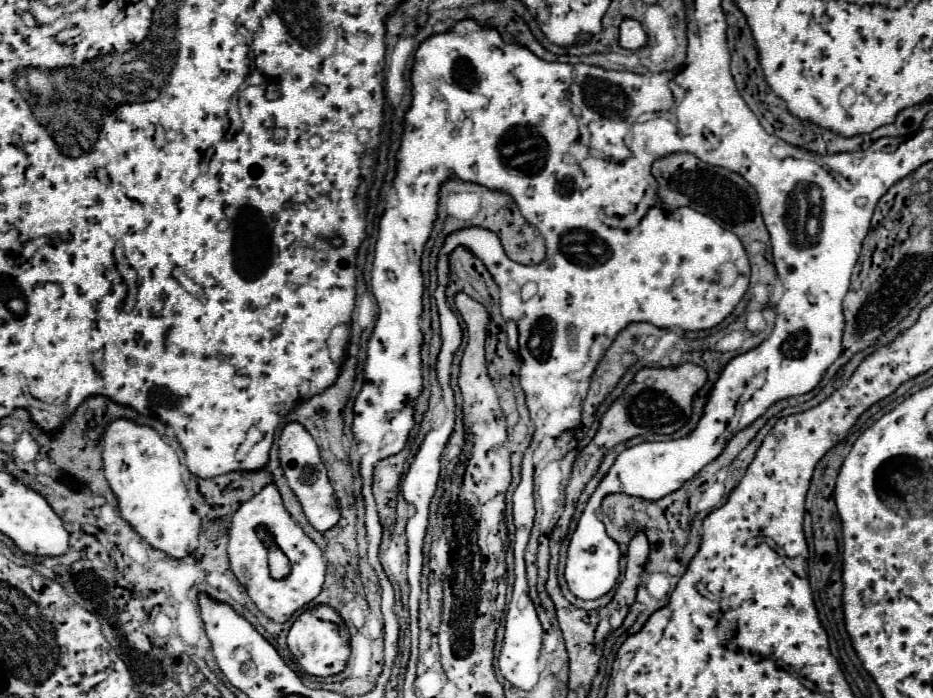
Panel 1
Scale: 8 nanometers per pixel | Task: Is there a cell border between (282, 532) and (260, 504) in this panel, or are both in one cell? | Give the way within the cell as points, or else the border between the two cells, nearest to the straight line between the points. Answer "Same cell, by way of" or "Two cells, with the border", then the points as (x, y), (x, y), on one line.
Same cell, by way of (275, 517)

